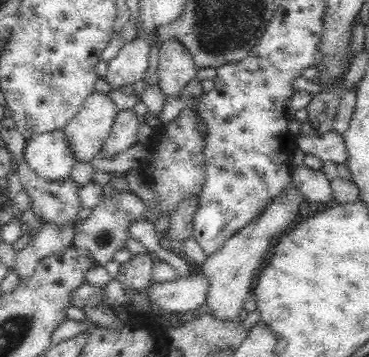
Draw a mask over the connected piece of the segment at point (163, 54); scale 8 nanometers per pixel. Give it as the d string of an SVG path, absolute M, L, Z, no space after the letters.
M176 39L166 40L159 49L158 86L164 97L180 97L182 89L195 78L196 66L186 48Z

